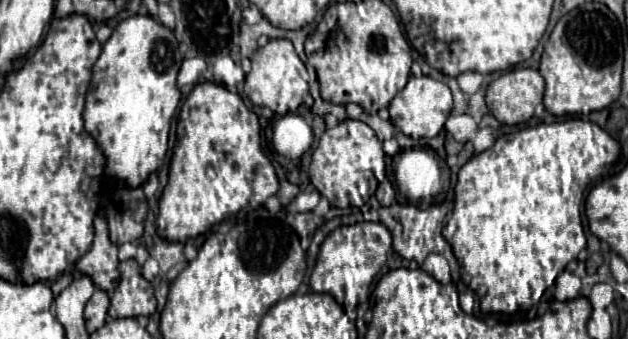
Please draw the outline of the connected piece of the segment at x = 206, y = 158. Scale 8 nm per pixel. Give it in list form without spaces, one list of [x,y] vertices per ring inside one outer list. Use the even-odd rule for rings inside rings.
[[[201,82],[201,84],[197,84],[197,86],[191,90],[191,94],[187,96],[187,100],[185,100],[185,104],[183,104],[183,108],[180,108],[178,114],[177,142],[175,150],[173,150],[169,182],[167,182],[165,190],[163,190],[163,194],[161,194],[159,199],[157,234],[159,234],[161,238],[169,240],[169,242],[185,242],[187,238],[195,238],[195,236],[207,232],[207,228],[211,228],[213,224],[221,222],[223,218],[226,218],[226,216],[230,214],[235,214],[235,212],[239,212],[239,210],[255,210],[255,208],[259,208],[261,204],[265,204],[267,198],[275,196],[277,190],[279,190],[279,182],[277,182],[277,176],[275,176],[275,168],[273,168],[273,164],[269,162],[269,158],[267,158],[267,156],[263,154],[263,150],[261,150],[261,126],[259,126],[259,118],[255,116],[255,112],[251,112],[251,110],[243,104],[243,100],[241,100],[241,96],[239,96],[237,92],[229,92],[223,84],[217,84],[217,82]]]

